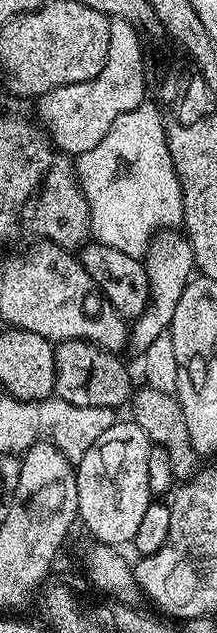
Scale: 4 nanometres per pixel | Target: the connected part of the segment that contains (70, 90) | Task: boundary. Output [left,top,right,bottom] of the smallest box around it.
[38,18,149,157]

